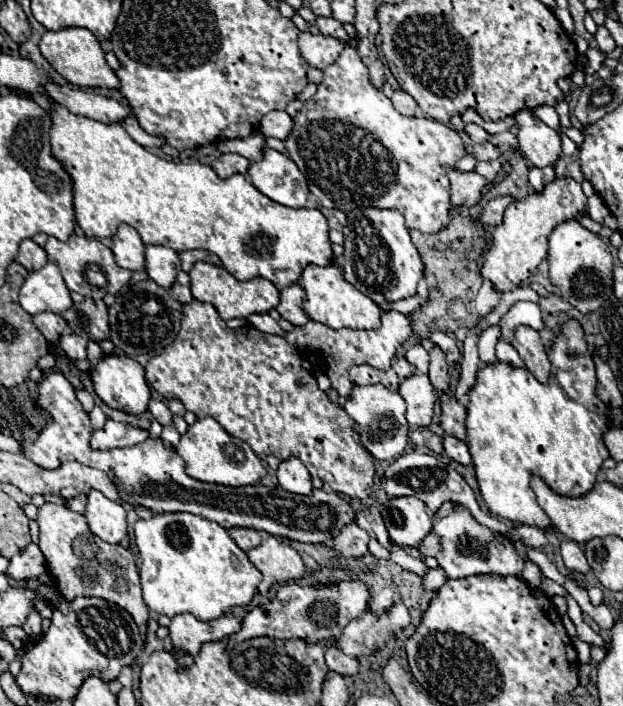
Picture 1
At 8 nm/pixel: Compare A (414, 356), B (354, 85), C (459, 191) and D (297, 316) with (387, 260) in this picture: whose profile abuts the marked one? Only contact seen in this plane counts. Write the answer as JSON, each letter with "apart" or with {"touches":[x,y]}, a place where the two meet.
{"A":"apart","B":{"touches":[383,208]},"C":"apart","D":"apart"}

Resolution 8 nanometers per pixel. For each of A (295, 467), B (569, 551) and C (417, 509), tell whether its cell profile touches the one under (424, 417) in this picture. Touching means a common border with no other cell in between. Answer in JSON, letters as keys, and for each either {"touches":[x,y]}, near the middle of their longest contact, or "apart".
{"A":"apart","B":"apart","C":"apart"}

